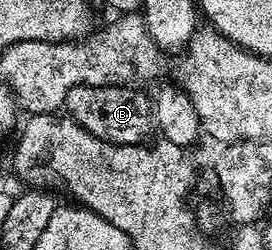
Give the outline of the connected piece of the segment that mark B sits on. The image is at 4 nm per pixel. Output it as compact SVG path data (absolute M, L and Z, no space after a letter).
M81 84L68 90L64 105L69 119L83 133L107 140L110 144L140 144L147 139L150 128L152 132L152 100L146 97L145 91L134 86L121 88L97 88Z

